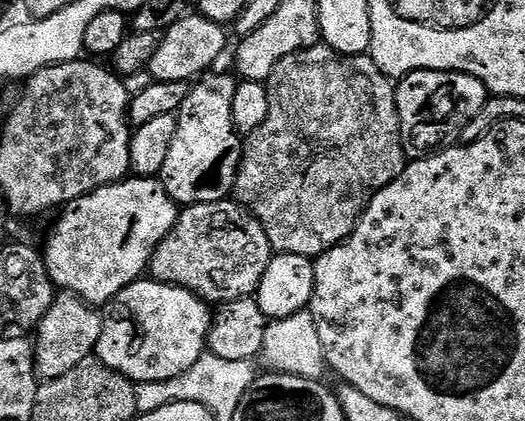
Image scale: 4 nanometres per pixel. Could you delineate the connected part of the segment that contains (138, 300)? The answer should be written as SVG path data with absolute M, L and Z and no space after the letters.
M154 280L130 282L102 307L101 313L101 340L94 353L109 368L136 384L173 380L173 376L189 372L207 350L212 311L202 298L180 286Z

